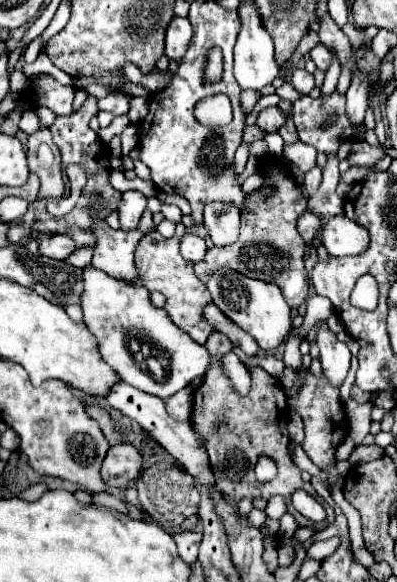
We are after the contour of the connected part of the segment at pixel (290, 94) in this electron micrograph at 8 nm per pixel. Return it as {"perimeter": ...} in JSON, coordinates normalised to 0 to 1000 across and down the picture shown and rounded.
{"perimeter":[[[718,139],[718,143],[713,143],[713,146],[708,146],[708,149],[703,149],[693,160],[698,160],[708,170],[733,174],[733,177],[738,177],[738,174],[748,174],[748,170],[763,163],[763,160],[753,160],[753,156],[748,156],[748,153],[743,153],[743,149],[728,143],[728,139]]]}

